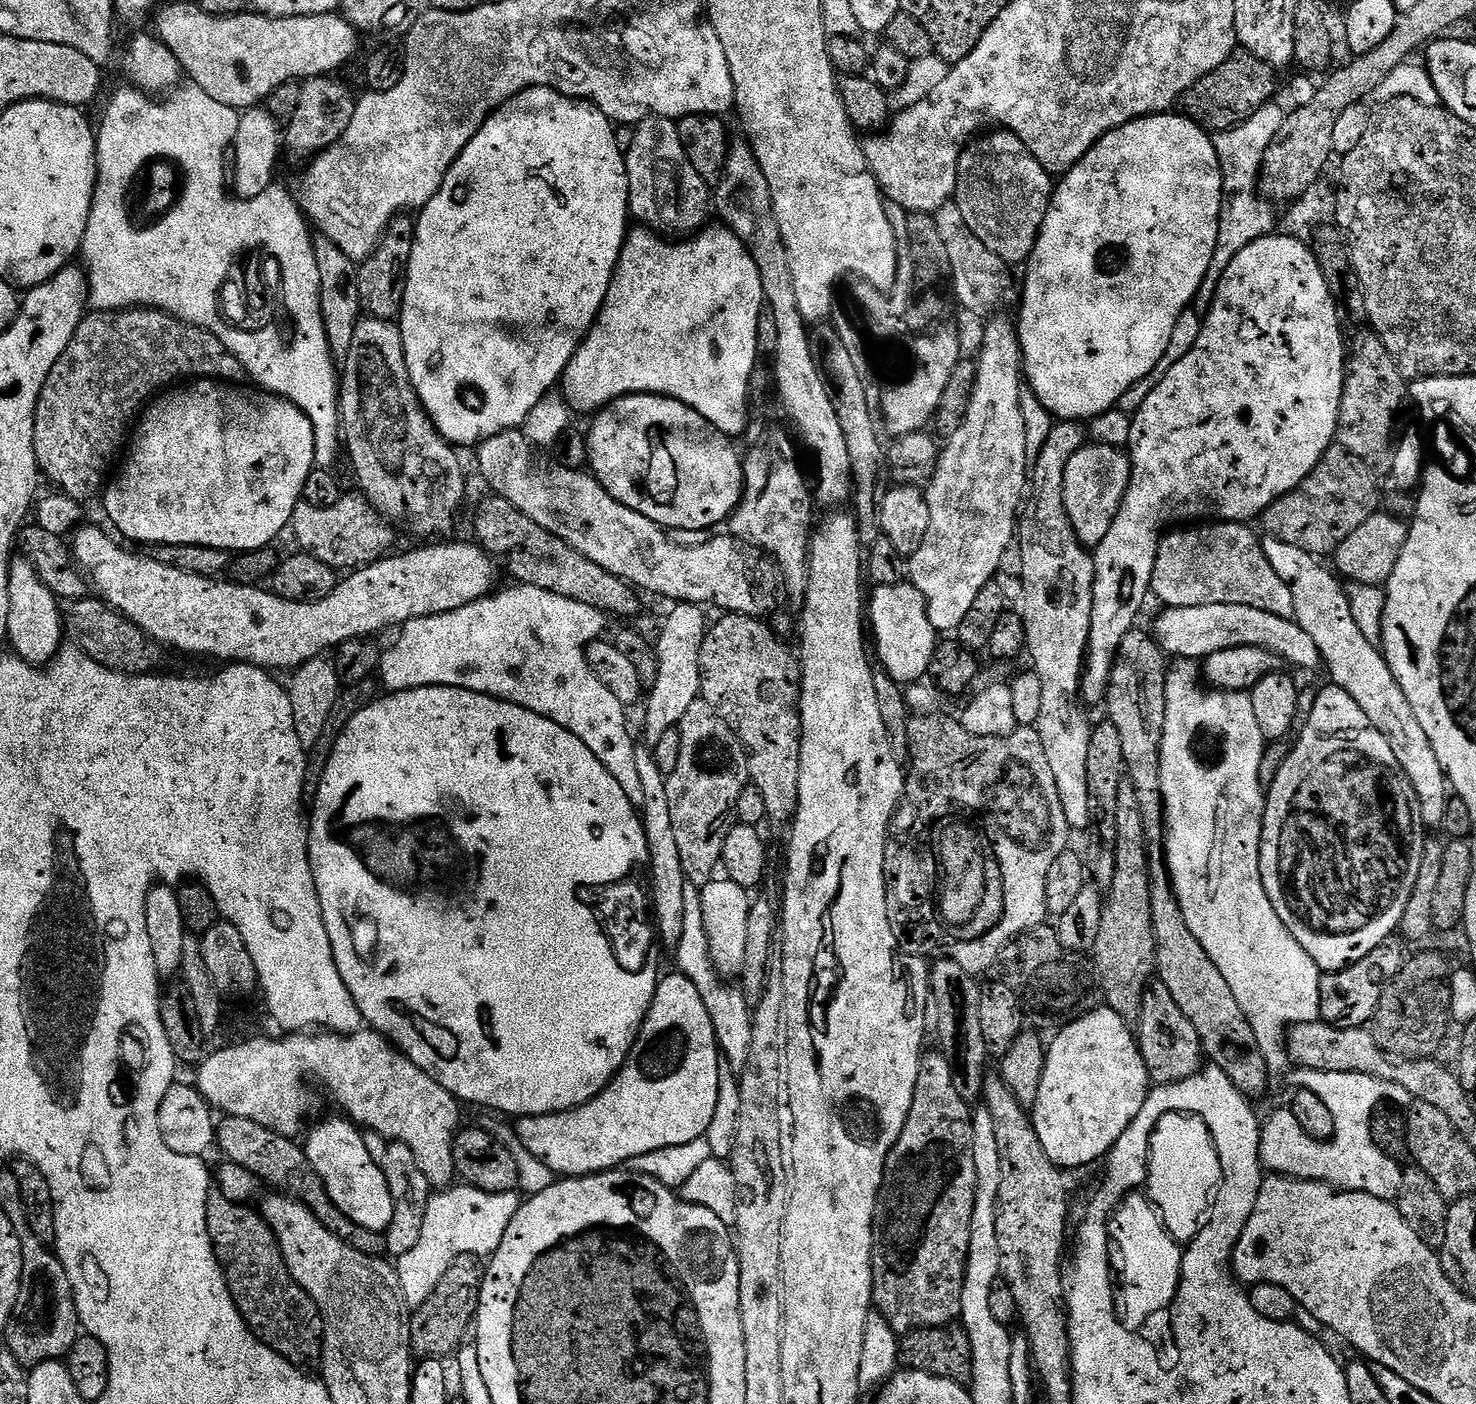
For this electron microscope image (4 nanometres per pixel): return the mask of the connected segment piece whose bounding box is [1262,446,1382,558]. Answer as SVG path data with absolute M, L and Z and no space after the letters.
M1333 446L1293 492L1287 492L1267 508L1262 517L1263 531L1276 540L1298 546L1298 550L1324 558L1327 552L1328 555L1335 553L1339 544L1346 542L1366 518L1376 513L1381 507L1380 499L1382 493L1367 464L1353 452Z

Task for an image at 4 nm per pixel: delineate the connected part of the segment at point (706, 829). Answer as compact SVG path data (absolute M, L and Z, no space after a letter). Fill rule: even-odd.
M703 698L692 703L678 727L682 734L682 755L678 757L678 770L666 777L666 798L670 798L670 818L674 822L678 854L682 854L685 881L702 889L721 867L728 823L735 813L741 787L749 783L748 758L740 754L736 768L732 768L732 743L735 745L738 737Z

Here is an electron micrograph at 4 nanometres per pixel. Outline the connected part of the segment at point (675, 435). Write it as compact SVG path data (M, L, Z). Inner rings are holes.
M637 394L634 396L624 396L621 400L614 401L607 408L601 408L599 412L591 417L592 429L587 429L586 439L588 441L588 462L587 467L591 475L595 476L597 482L608 491L610 498L614 498L622 506L650 518L650 522L660 525L665 530L675 530L676 532L708 532L715 524L720 524L729 519L736 507L740 504L740 499L744 493L744 462L741 453L736 453L736 448L729 437L723 436L716 427L702 414L698 414L692 408L687 408L681 400L674 400L671 396L658 396L655 394Z

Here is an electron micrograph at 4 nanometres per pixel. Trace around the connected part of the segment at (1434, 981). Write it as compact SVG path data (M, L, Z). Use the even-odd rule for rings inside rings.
M1420 952L1416 957L1405 959L1402 970L1386 986L1382 994L1382 1002L1378 1002L1378 1010L1370 1025L1372 1037L1388 1056L1400 1060L1426 1060L1437 1055L1436 1051L1444 1044L1448 1036L1448 1027L1453 1027L1450 1010L1450 967L1448 960L1440 952Z

